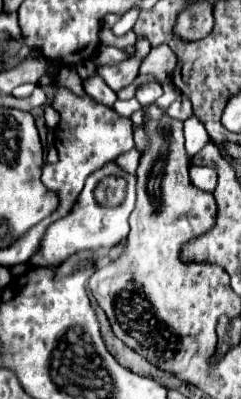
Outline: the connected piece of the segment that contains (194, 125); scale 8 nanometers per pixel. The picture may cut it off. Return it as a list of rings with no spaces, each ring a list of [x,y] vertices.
[[[192,115],[190,119],[184,121],[184,137],[186,137],[186,153],[188,153],[188,157],[194,157],[210,141],[202,121],[196,115]]]

